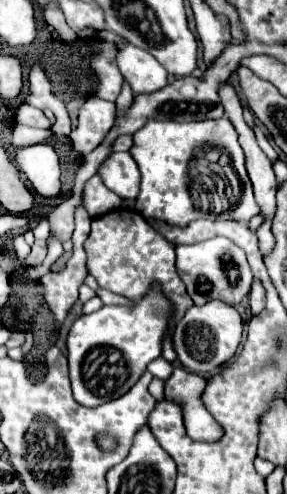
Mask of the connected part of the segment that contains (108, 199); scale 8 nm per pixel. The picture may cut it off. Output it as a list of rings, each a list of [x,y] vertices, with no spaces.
[[[94,175],[84,185],[82,205],[84,205],[84,209],[88,211],[90,217],[102,217],[102,215],[106,215],[110,211],[120,209],[122,199],[102,183],[100,175]]]

